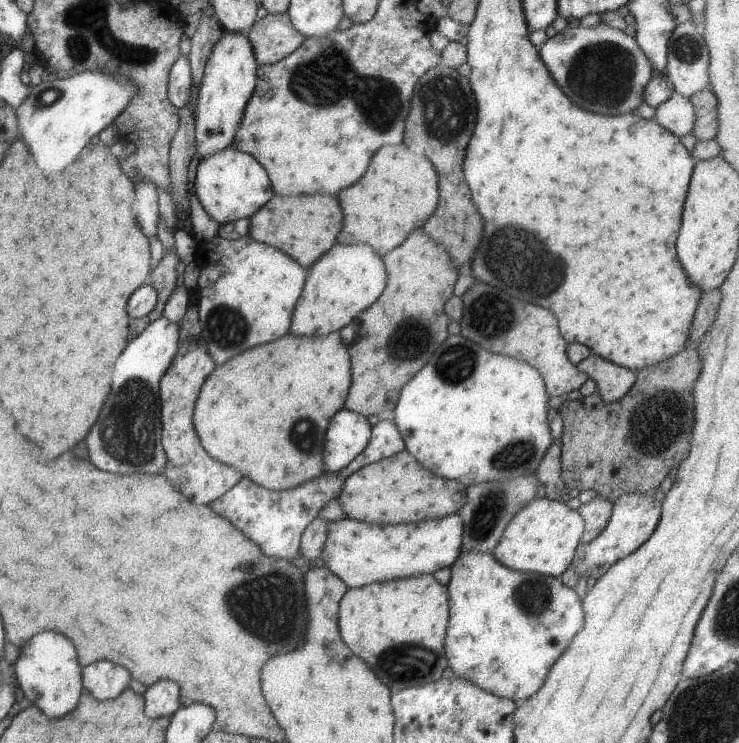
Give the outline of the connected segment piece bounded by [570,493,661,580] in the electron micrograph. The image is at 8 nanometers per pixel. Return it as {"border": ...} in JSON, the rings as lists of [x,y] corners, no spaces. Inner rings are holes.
{"border":[[[625,493],[612,503],[608,521],[595,538],[575,548],[570,565],[578,578],[597,580],[614,562],[625,558],[649,538],[659,520],[661,503],[647,494]]]}

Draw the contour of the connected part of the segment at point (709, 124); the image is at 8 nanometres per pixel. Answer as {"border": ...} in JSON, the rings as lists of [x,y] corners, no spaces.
{"border":[[[708,86],[688,96],[694,108],[693,126],[689,133],[697,141],[710,141],[715,138],[717,124],[716,96]]]}

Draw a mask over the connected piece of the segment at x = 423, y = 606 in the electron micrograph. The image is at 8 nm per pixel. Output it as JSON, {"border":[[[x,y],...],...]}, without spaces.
{"border":[[[431,574],[348,588],[338,602],[339,636],[355,656],[369,664],[369,668],[391,690],[391,694],[407,687],[429,684],[441,677],[448,665],[443,656],[443,636],[449,608],[447,592],[447,588]]]}

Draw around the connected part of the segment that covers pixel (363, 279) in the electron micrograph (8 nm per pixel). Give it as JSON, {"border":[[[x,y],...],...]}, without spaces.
{"border":[[[333,244],[305,272],[299,300],[291,314],[289,332],[297,336],[323,336],[345,326],[365,310],[385,288],[385,268],[376,252],[365,244]]]}

